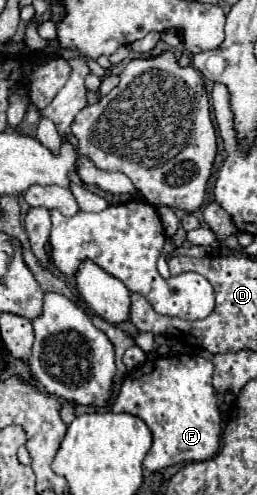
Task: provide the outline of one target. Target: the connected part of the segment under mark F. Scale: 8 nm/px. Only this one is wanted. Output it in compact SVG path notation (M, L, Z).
M168 356L168 358L156 358L156 360L146 360L144 366L134 370L122 384L114 404L112 412L126 412L132 416L138 416L146 422L150 428L154 442L150 452L144 458L144 468L148 472L158 472L174 462L200 462L212 458L220 450L220 412L216 404L216 392L212 388L212 372L214 364L208 358L202 356Z

